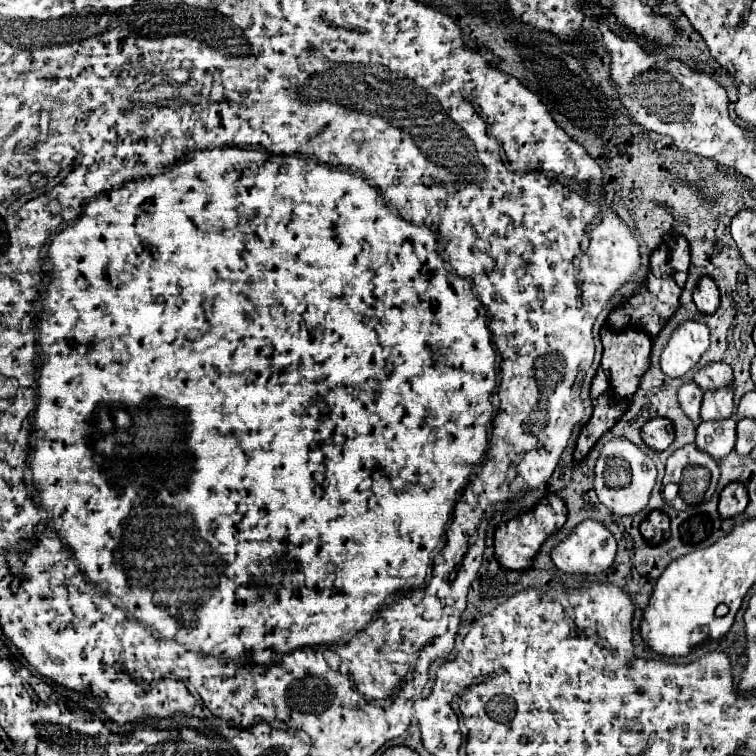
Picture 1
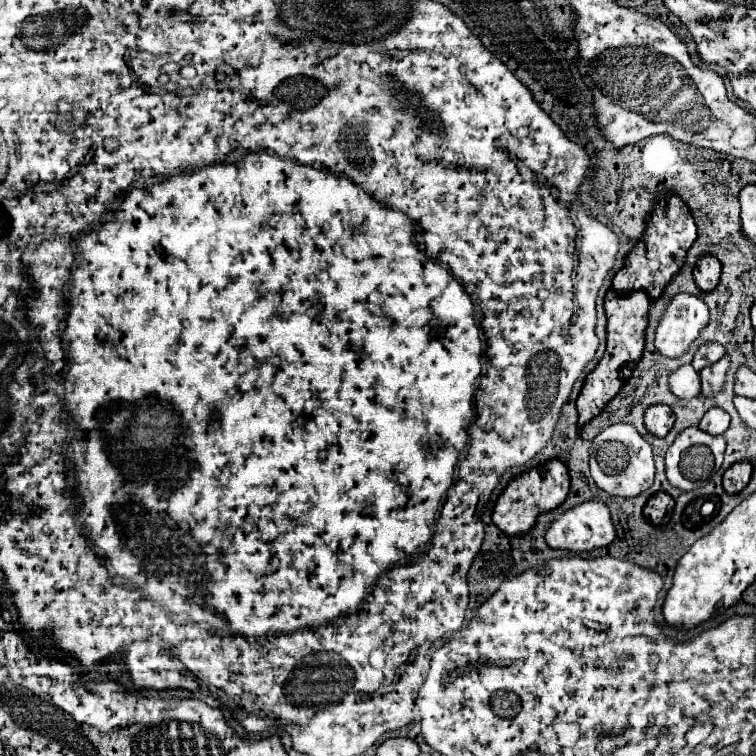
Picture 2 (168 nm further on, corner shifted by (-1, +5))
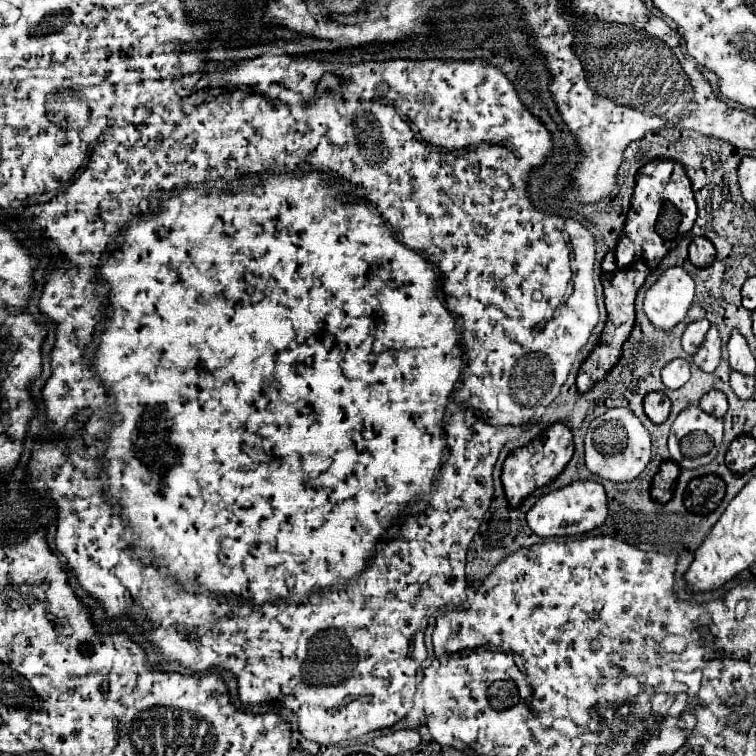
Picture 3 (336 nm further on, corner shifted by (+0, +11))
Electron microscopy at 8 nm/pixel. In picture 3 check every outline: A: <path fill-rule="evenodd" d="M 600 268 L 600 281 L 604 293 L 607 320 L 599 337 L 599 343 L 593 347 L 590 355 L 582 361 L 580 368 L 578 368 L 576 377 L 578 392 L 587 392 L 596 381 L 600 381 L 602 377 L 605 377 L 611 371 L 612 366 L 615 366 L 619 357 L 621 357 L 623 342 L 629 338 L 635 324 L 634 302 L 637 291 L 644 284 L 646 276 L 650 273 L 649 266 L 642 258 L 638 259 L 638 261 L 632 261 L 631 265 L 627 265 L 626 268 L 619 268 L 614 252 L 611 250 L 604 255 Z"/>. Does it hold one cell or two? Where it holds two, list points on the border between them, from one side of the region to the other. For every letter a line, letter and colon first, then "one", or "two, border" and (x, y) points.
A: one

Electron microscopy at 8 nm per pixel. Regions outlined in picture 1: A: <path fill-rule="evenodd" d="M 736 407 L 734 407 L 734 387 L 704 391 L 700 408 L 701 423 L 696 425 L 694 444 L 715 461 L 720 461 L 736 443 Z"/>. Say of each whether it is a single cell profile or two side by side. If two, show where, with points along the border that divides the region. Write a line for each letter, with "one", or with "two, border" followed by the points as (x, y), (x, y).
A: two, border (734, 416), (725, 419), (702, 421)

